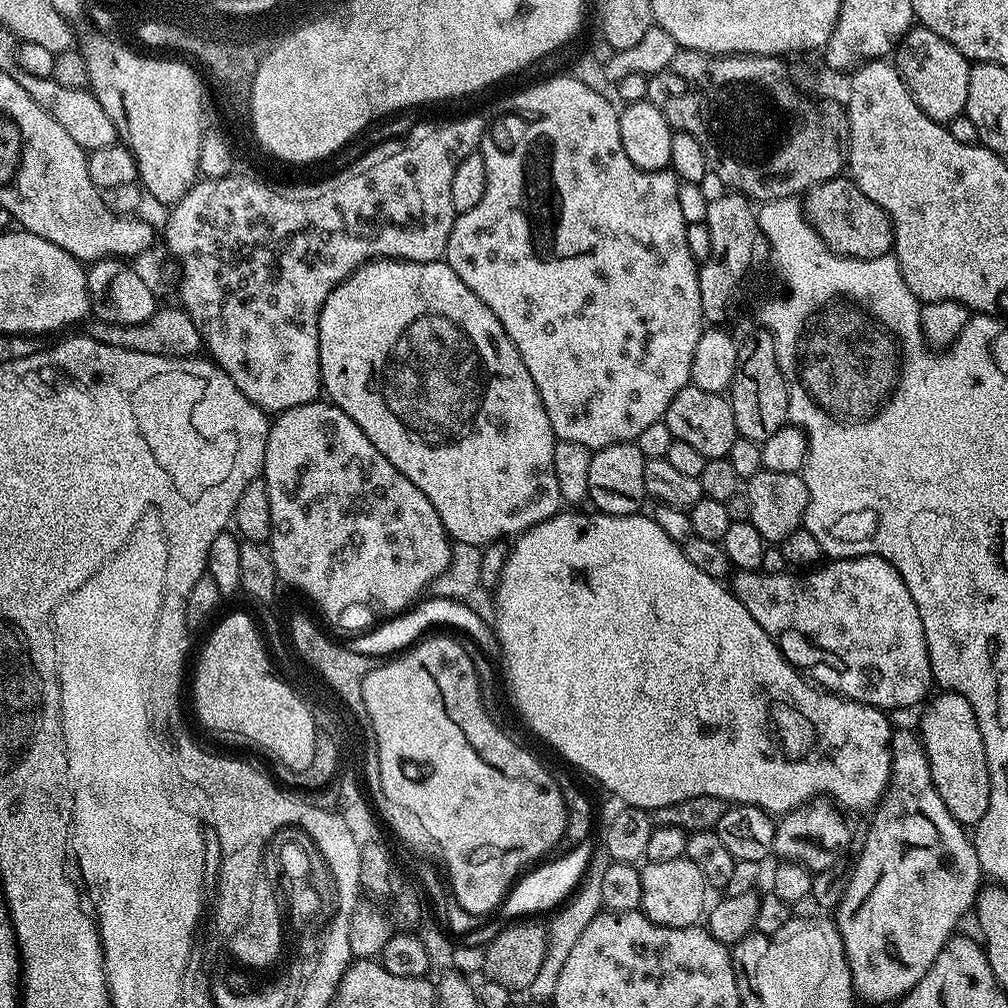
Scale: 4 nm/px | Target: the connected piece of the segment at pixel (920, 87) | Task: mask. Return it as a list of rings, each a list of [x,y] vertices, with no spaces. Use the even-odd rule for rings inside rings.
[[[913,26],[896,45],[894,63],[914,102],[930,119],[947,125],[955,116],[964,115],[966,93],[970,91],[970,61],[946,38],[929,28]]]

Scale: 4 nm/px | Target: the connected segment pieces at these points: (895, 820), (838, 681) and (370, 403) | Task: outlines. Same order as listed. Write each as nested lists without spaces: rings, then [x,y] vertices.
[[[897,727],[892,734],[891,750],[892,769],[890,770],[890,778],[888,779],[888,790],[871,813],[871,816],[873,815],[872,825],[868,828],[868,837],[864,840],[864,849],[861,850],[860,857],[857,858],[856,865],[852,868],[852,876],[849,875],[847,877],[848,885],[846,886],[846,894],[842,898],[840,907],[835,909],[834,912],[834,923],[840,931],[842,946],[846,950],[846,962],[850,966],[852,987],[855,995],[860,1000],[861,998],[869,1000],[872,1004],[884,1004],[887,1000],[889,1002],[899,1000],[900,997],[906,995],[924,977],[926,970],[930,970],[934,958],[938,958],[938,954],[948,944],[948,941],[952,939],[957,929],[959,929],[956,927],[959,926],[960,919],[967,912],[969,915],[973,911],[976,894],[982,887],[982,873],[980,871],[976,847],[972,845],[969,833],[952,817],[950,810],[946,810],[946,802],[942,802],[942,798],[934,786],[934,778],[930,778],[930,762],[926,758],[926,750],[924,749],[923,742],[920,741],[919,731],[912,729],[911,732],[908,728]]]
[[[845,556],[843,558],[833,559],[815,570],[805,571],[803,574],[770,574],[763,570],[755,572],[737,571],[731,577],[730,590],[750,610],[750,618],[770,634],[772,641],[778,646],[778,650],[792,665],[796,667],[797,672],[804,673],[813,684],[836,693],[838,696],[844,696],[848,700],[857,700],[863,704],[869,704],[881,710],[888,708],[912,708],[915,704],[923,705],[929,699],[930,693],[934,688],[932,678],[932,667],[928,657],[928,647],[926,646],[926,634],[922,630],[922,618],[918,614],[918,606],[914,606],[914,598],[910,598],[910,590],[906,590],[906,582],[902,582],[902,574],[890,562],[886,562],[880,556]]]
[[[381,258],[369,260],[352,276],[347,276],[341,284],[326,298],[318,318],[318,358],[320,359],[320,382],[323,391],[328,392],[327,399],[354,421],[357,426],[378,446],[378,450],[398,471],[406,474],[430,503],[438,510],[438,518],[442,518],[442,526],[448,531],[455,543],[487,546],[493,541],[503,541],[506,536],[515,537],[528,531],[535,524],[549,520],[561,511],[562,501],[558,490],[558,478],[554,478],[554,446],[557,438],[550,426],[550,418],[546,418],[546,406],[542,406],[542,398],[538,394],[538,386],[534,386],[534,378],[530,378],[530,370],[526,370],[526,362],[522,362],[522,354],[510,342],[502,322],[494,318],[494,314],[454,274],[454,270],[443,259],[431,260],[425,264],[414,264],[406,260],[389,260]]]

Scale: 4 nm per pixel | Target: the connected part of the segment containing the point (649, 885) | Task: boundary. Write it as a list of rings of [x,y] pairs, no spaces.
[[[687,856],[674,858],[674,862],[645,863],[640,868],[640,877],[642,902],[639,911],[650,918],[650,922],[671,928],[691,928],[701,923],[709,903],[710,889],[704,883],[702,870],[698,870],[698,866],[694,866],[694,862],[690,862]]]

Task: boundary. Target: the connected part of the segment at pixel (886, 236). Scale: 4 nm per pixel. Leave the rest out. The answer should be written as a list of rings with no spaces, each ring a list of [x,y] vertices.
[[[838,175],[833,180],[823,180],[803,193],[802,203],[809,226],[837,256],[873,260],[893,251],[892,219],[878,202],[870,202],[852,179]]]

